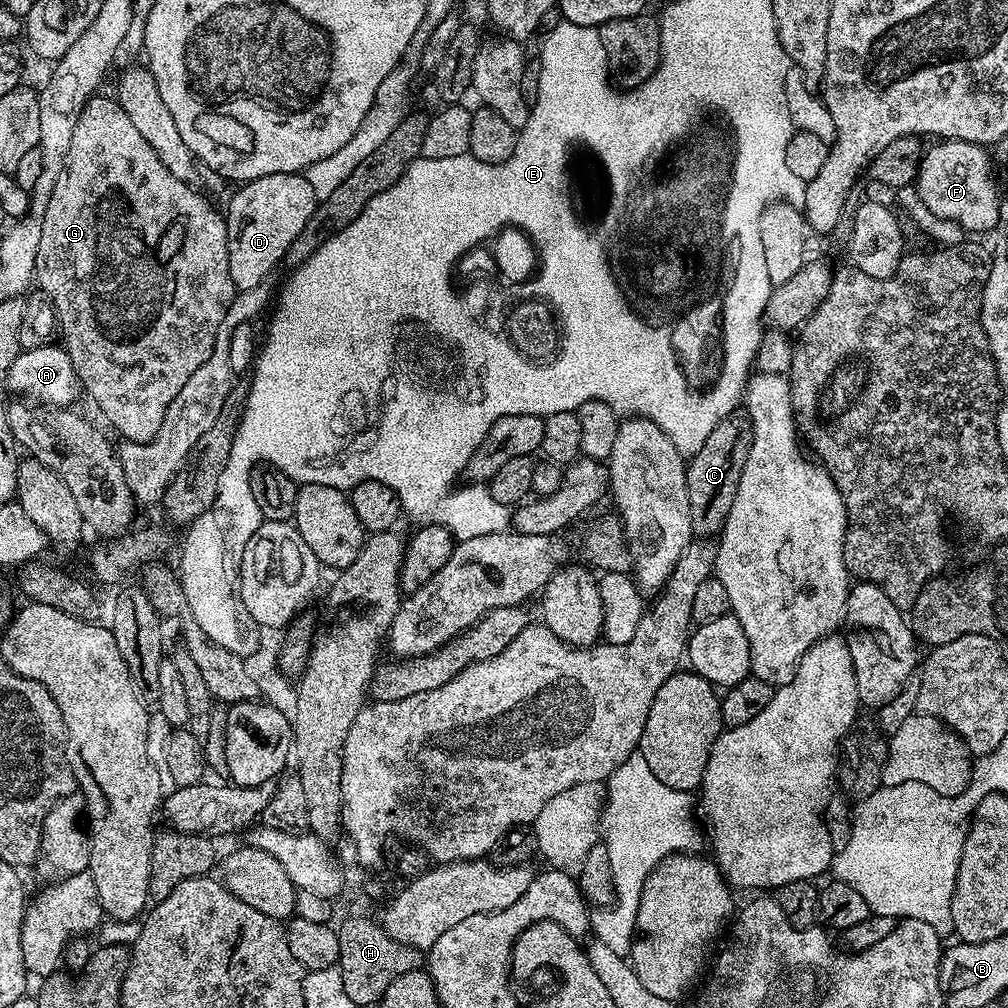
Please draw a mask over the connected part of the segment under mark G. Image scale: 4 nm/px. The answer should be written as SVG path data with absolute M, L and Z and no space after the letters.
M97 94L89 98L86 106L82 110L82 118L78 118L78 126L74 126L74 139L70 141L70 151L66 153L66 166L62 166L62 174L58 174L58 182L54 182L54 190L50 194L50 202L46 206L46 210L40 216L42 222L42 234L38 238L38 254L36 255L36 271L34 273L35 283L38 285L39 291L42 291L52 300L56 312L60 315L60 331L59 339L62 341L62 347L70 354L70 362L74 362L74 370L80 379L80 387L89 396L94 403L100 407L100 412L106 419L112 423L112 428L118 435L124 436L125 441L134 444L146 444L153 440L158 434L158 430L162 426L162 422L166 418L166 410L170 406L170 402L174 402L174 398L178 398L178 390L182 390L182 386L186 386L186 382L190 382L190 374L194 374L194 370L198 370L198 366L202 366L202 362L206 362L206 358L210 358L210 354L214 350L214 342L218 334L218 326L222 326L222 318L226 318L226 310L230 310L230 302L235 298L237 290L232 284L230 278L230 258L228 257L228 226L223 215L220 216L214 209L208 205L209 197L203 191L195 192L193 185L189 181L182 178L174 178L174 174L170 174L170 170L166 170L166 166L162 166L162 162L158 159L158 154L154 154L154 149L150 147L150 142L146 142L146 138L142 138L142 133L134 126L134 122L130 122L130 114L126 114L126 110L120 108L120 104L111 95L103 96Z

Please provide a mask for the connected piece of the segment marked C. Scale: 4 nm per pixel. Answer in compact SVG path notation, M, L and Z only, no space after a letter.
M733 414L718 422L714 430L710 430L710 438L706 438L702 450L698 450L687 461L686 486L690 498L690 522L697 537L716 538L723 530L752 449L753 438L750 417L747 414Z

